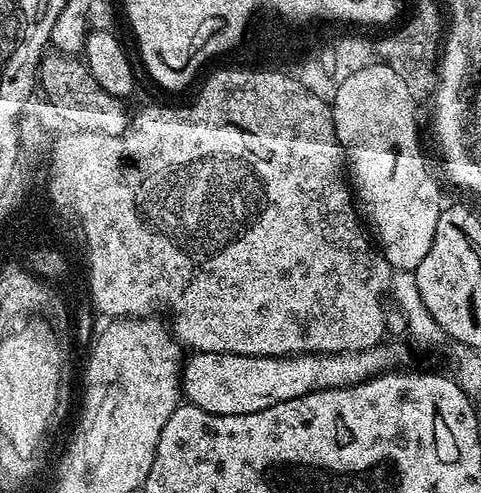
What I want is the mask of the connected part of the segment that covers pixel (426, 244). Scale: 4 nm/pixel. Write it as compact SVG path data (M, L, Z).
M382 63L369 64L351 74L341 83L330 102L335 134L349 166L349 184L354 200L361 206L362 216L371 220L374 240L395 271L413 271L421 259L429 255L437 231L437 219L445 208L439 181L431 174L427 157L419 146L419 117L415 114L415 104L417 98L409 91L405 79L393 67Z

